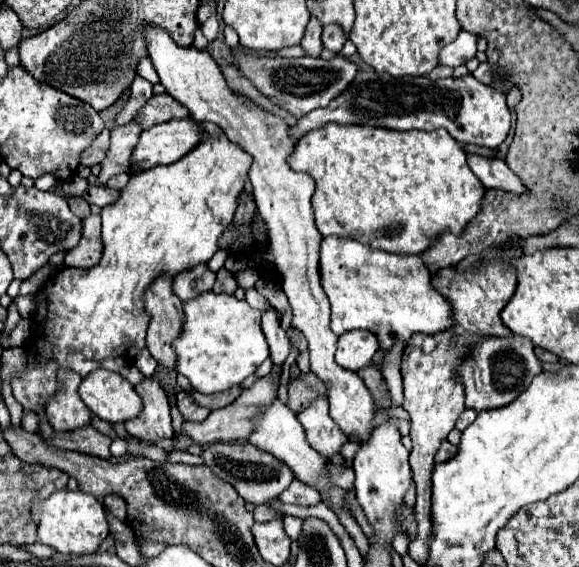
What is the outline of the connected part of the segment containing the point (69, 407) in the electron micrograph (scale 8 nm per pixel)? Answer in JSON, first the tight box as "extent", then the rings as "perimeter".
{"extent":[45,370,93,432],"perimeter":[[[61,370],[59,378],[61,390],[55,394],[55,398],[51,398],[51,402],[45,408],[49,424],[53,426],[55,432],[71,432],[89,426],[93,414],[87,410],[77,392],[81,376],[69,370]]]}

